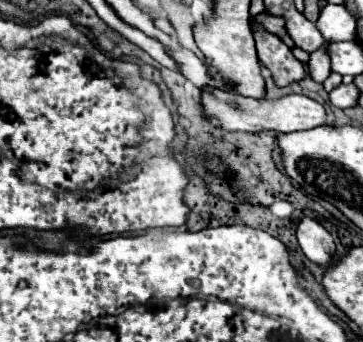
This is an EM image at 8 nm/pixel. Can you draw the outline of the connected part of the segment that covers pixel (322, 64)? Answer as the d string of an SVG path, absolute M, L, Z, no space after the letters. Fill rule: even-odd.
M324 45L310 55L308 71L316 83L324 83L324 79L330 75L330 57L328 57L328 51Z

